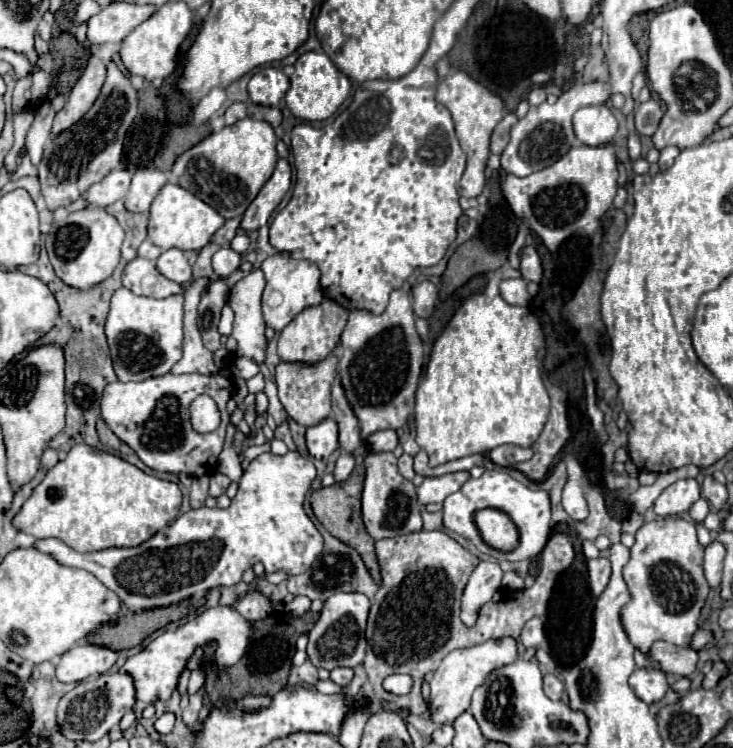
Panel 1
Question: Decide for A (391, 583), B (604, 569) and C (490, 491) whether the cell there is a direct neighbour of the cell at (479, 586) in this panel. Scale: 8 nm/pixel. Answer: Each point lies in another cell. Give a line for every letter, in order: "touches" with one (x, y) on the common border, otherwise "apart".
A: touches (461, 598)
B: apart
C: touches (496, 560)

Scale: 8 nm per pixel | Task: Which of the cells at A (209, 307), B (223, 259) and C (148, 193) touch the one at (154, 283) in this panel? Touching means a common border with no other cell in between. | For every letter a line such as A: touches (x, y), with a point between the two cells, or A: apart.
A: apart
B: apart
C: apart

